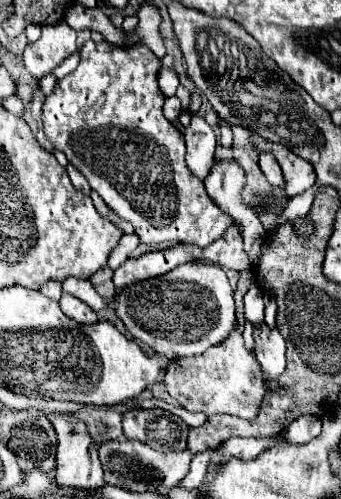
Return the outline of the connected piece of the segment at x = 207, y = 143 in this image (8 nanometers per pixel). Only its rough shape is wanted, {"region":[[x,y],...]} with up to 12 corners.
{"region":[[201,116],[185,132],[187,168],[205,180],[215,164],[217,138]]}

